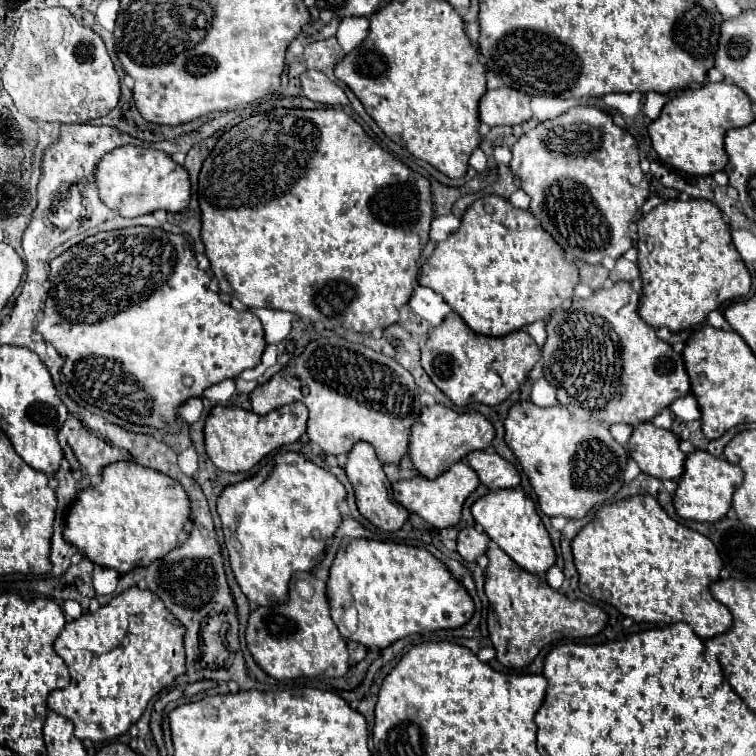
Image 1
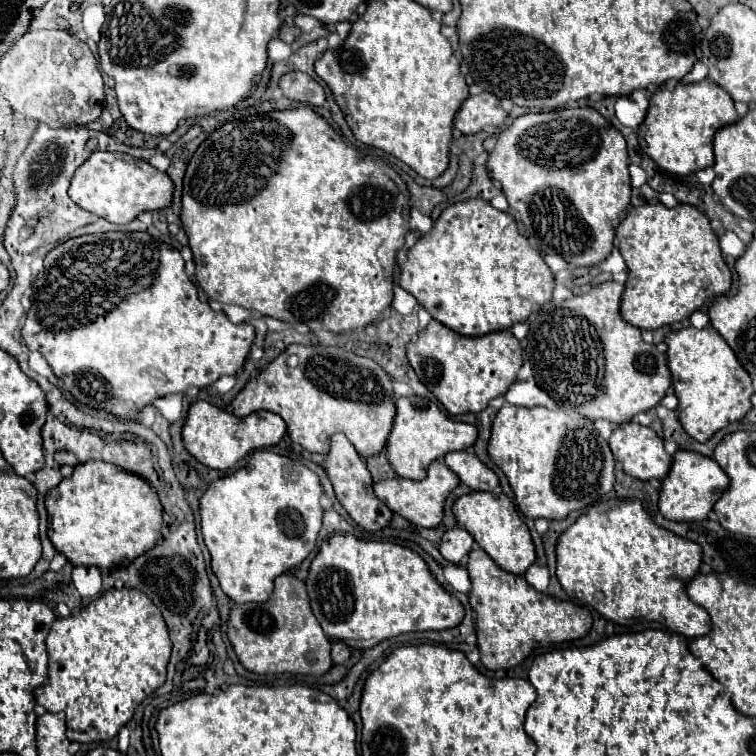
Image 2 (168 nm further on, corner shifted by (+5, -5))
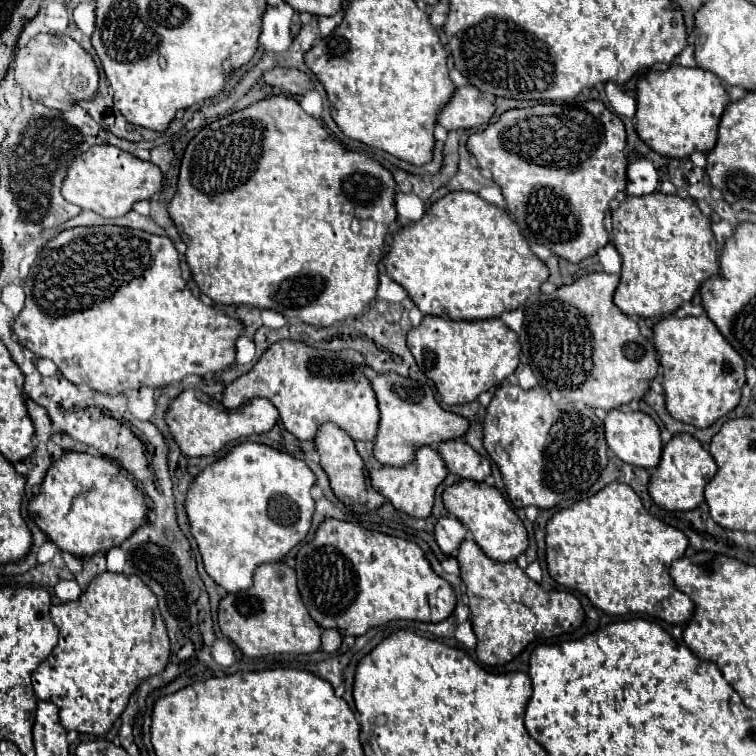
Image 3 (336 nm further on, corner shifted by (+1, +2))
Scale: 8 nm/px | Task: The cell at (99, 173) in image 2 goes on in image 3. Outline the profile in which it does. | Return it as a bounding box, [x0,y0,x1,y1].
[63,146,163,218]

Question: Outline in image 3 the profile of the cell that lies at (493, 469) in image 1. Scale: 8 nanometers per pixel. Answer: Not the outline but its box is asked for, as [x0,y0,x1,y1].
[439,438,491,482]

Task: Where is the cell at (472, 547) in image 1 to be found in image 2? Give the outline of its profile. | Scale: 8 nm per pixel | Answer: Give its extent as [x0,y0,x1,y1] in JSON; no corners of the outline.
[439,527,473,563]

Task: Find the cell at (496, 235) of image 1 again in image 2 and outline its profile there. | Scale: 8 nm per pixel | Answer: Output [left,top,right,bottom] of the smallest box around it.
[399,199,553,335]

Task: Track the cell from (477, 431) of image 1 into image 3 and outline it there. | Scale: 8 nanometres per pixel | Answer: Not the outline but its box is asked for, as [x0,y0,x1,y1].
[371,374,469,466]

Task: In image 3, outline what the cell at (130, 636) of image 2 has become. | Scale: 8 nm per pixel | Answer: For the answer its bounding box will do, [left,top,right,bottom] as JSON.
[31,572,169,736]

